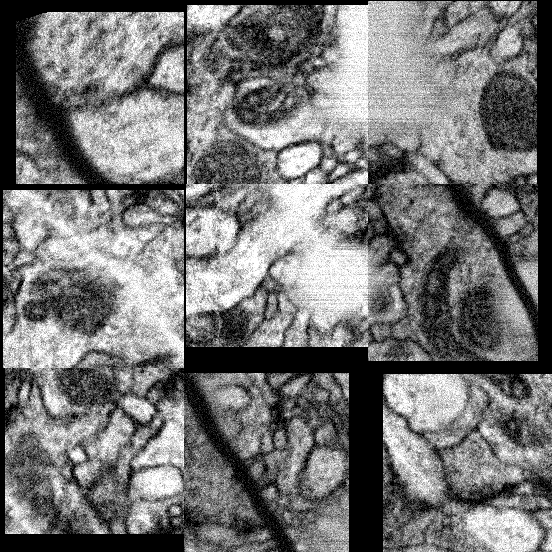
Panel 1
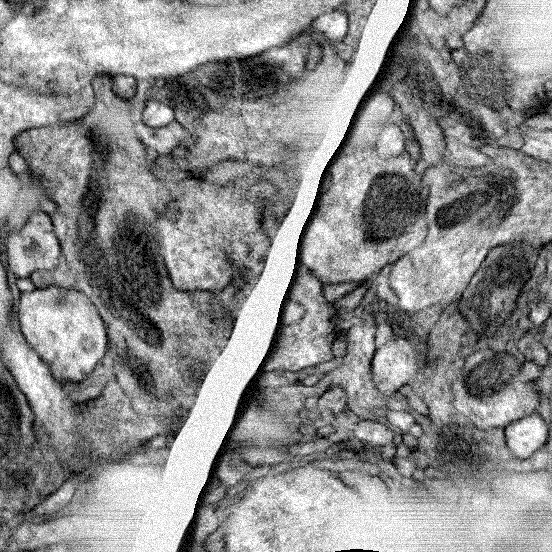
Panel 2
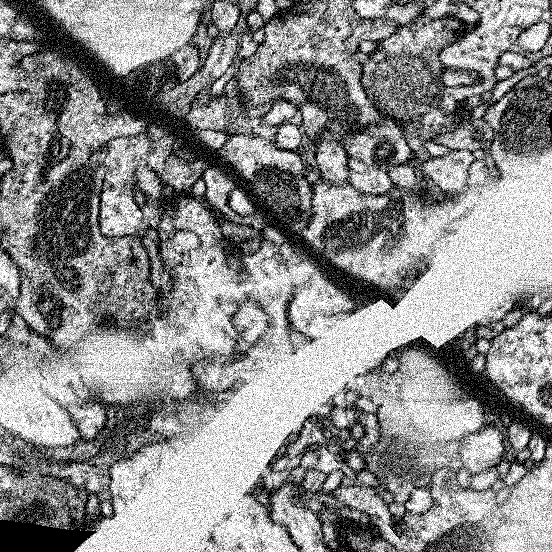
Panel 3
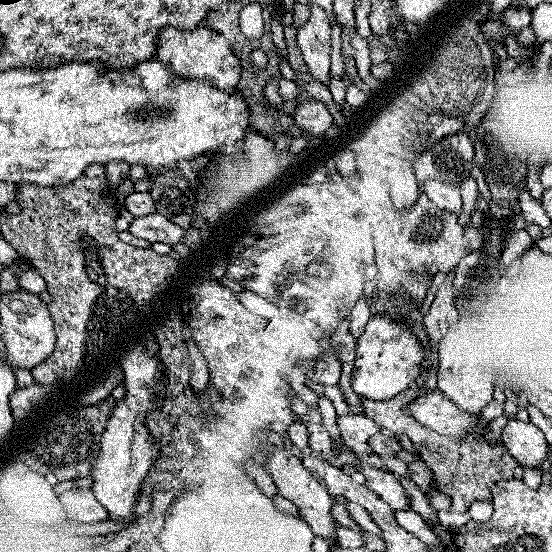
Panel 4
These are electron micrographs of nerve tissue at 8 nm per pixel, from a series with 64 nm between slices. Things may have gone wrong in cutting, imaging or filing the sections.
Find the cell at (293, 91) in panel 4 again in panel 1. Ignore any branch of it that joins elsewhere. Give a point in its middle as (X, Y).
(286, 273)

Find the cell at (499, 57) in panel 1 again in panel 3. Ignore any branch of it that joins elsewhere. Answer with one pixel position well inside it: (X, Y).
(288, 136)

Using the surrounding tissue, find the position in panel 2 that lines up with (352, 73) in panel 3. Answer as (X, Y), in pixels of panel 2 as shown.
(442, 70)

